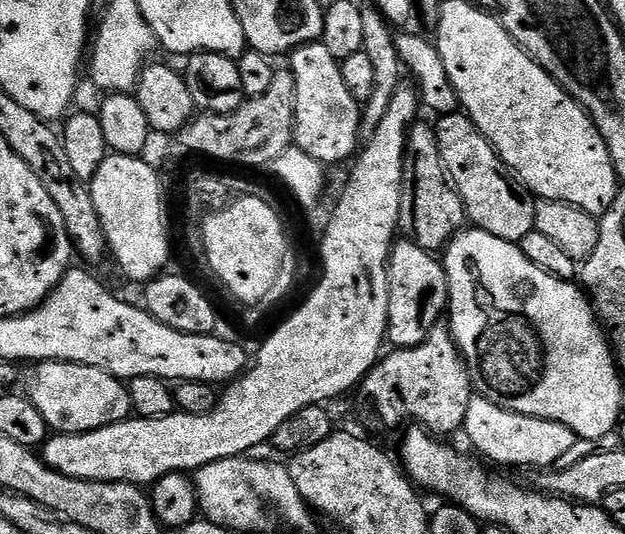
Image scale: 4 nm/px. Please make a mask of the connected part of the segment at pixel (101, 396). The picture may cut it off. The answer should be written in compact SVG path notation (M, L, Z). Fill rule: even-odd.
M45 360L35 362L26 369L25 384L27 389L25 395L27 399L41 410L41 418L45 418L48 429L55 434L70 434L72 432L92 432L101 430L110 424L116 424L128 419L132 415L131 395L127 392L127 384L118 380L113 374L105 370L97 370L93 366L84 364L66 364L64 360Z

